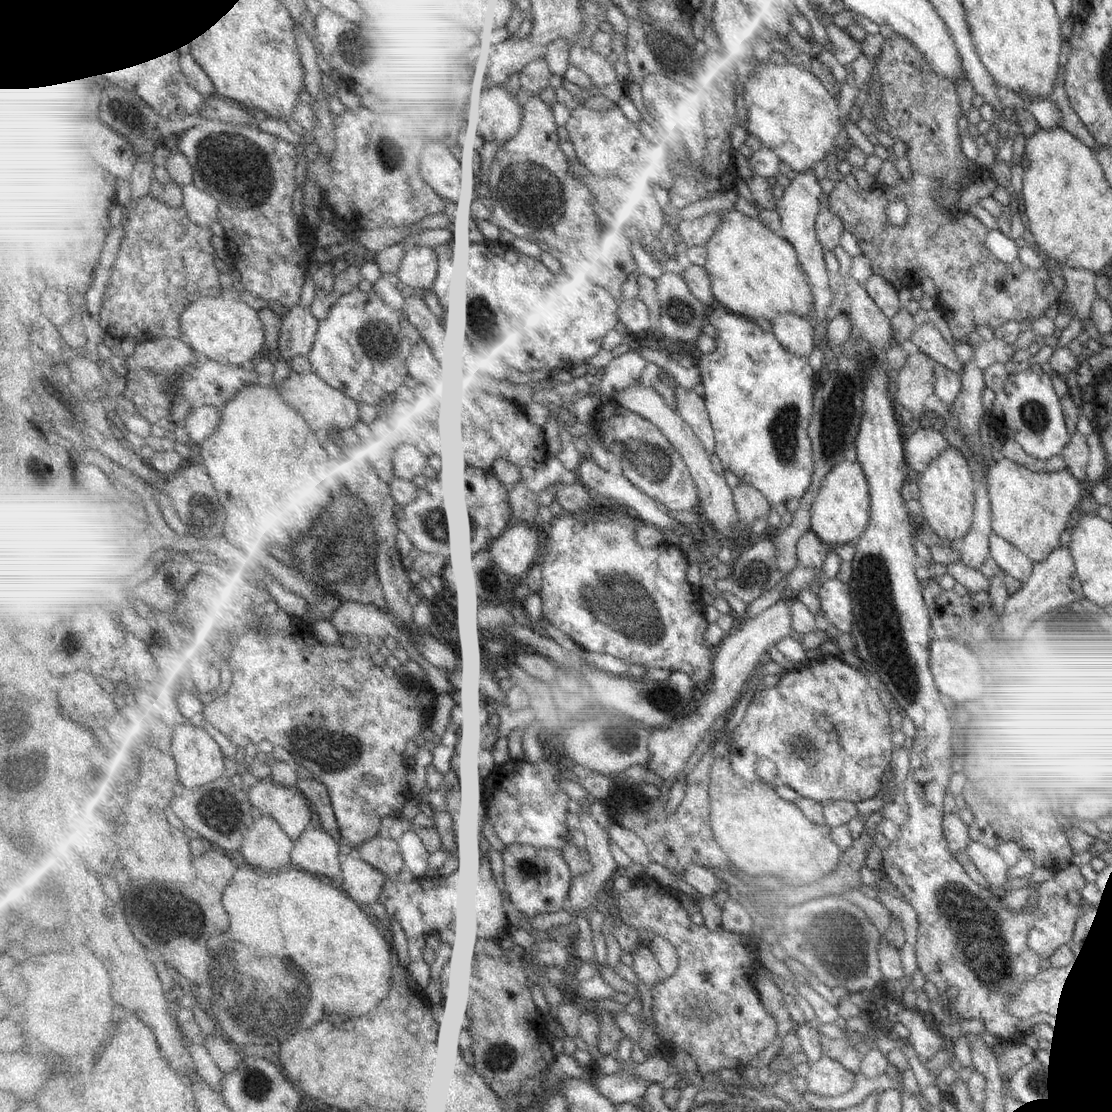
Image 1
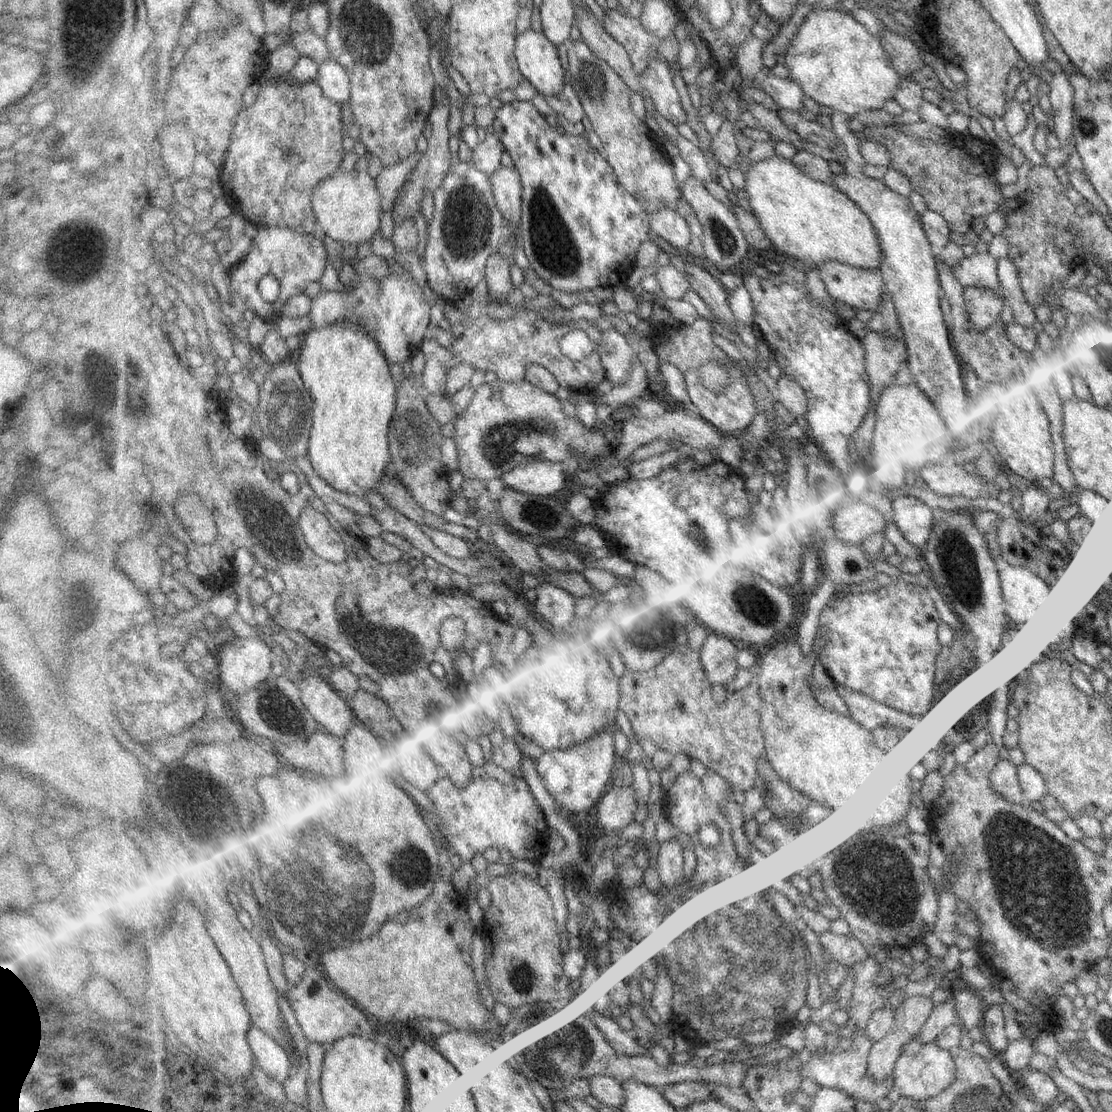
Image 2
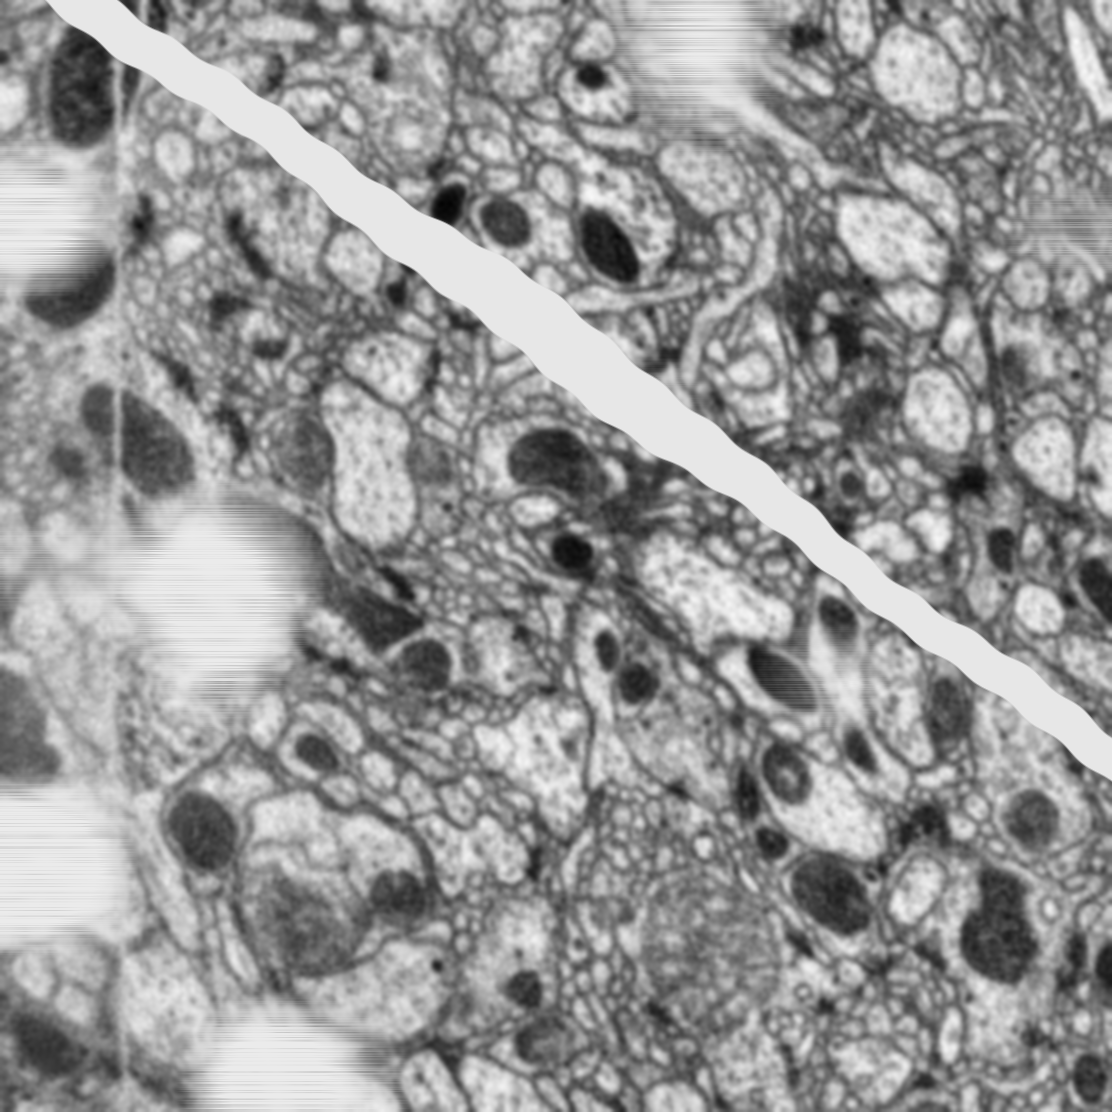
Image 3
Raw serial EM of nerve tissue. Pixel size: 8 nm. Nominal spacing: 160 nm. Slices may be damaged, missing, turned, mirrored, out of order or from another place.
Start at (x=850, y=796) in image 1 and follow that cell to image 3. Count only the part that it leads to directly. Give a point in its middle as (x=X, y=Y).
(x=900, y=685)

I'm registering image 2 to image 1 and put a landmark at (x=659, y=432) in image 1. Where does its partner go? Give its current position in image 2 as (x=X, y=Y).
(x=701, y=350)

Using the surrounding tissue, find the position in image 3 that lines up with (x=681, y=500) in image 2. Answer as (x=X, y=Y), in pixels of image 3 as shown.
(x=679, y=535)

